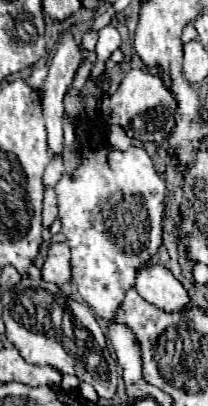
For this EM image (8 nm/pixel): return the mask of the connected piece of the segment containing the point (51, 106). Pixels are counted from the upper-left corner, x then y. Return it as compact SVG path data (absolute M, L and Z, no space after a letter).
M67 32L61 36L61 46L49 66L49 76L41 88L43 92L43 112L49 132L49 150L59 154L63 150L63 96L73 82L73 76L81 64L81 50Z

